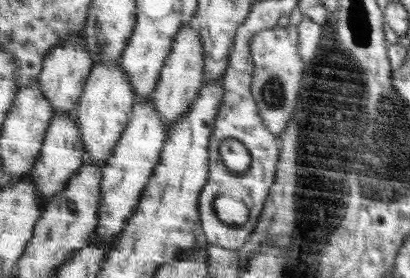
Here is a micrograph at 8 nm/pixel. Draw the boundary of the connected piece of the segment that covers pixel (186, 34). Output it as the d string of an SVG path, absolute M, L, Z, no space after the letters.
M190 21L190 24L186 24L179 30L178 37L175 38L175 43L171 47L171 55L163 68L162 77L150 98L150 101L155 104L156 111L160 113L160 119L163 120L168 133L191 113L190 107L203 88L205 70L206 52L203 48L203 39Z

